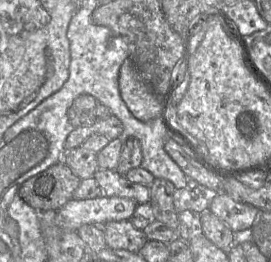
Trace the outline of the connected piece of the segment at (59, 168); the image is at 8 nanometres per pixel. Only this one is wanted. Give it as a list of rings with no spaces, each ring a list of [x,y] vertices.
[[[61,161],[25,181],[19,194],[38,213],[58,211],[73,198],[80,182],[81,179]]]

